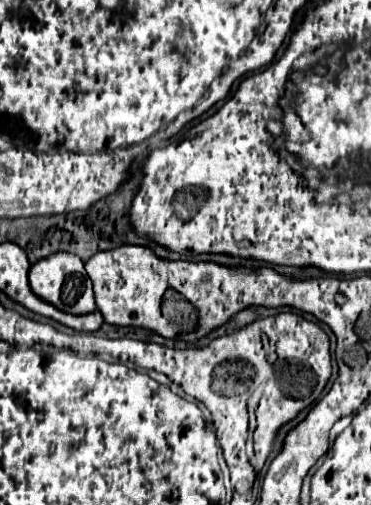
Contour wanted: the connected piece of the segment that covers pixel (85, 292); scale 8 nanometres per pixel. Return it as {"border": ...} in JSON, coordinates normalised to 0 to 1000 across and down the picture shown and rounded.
{"border":[[[154,497],[132,509],[105,513],[94,525],[78,533],[78,560],[84,572],[111,588],[127,592],[132,600],[148,600],[148,608],[170,608],[170,616],[191,616],[202,624],[218,620],[245,620],[256,616],[256,588],[251,588],[251,564],[245,552],[229,537],[224,517],[181,497]]]}

